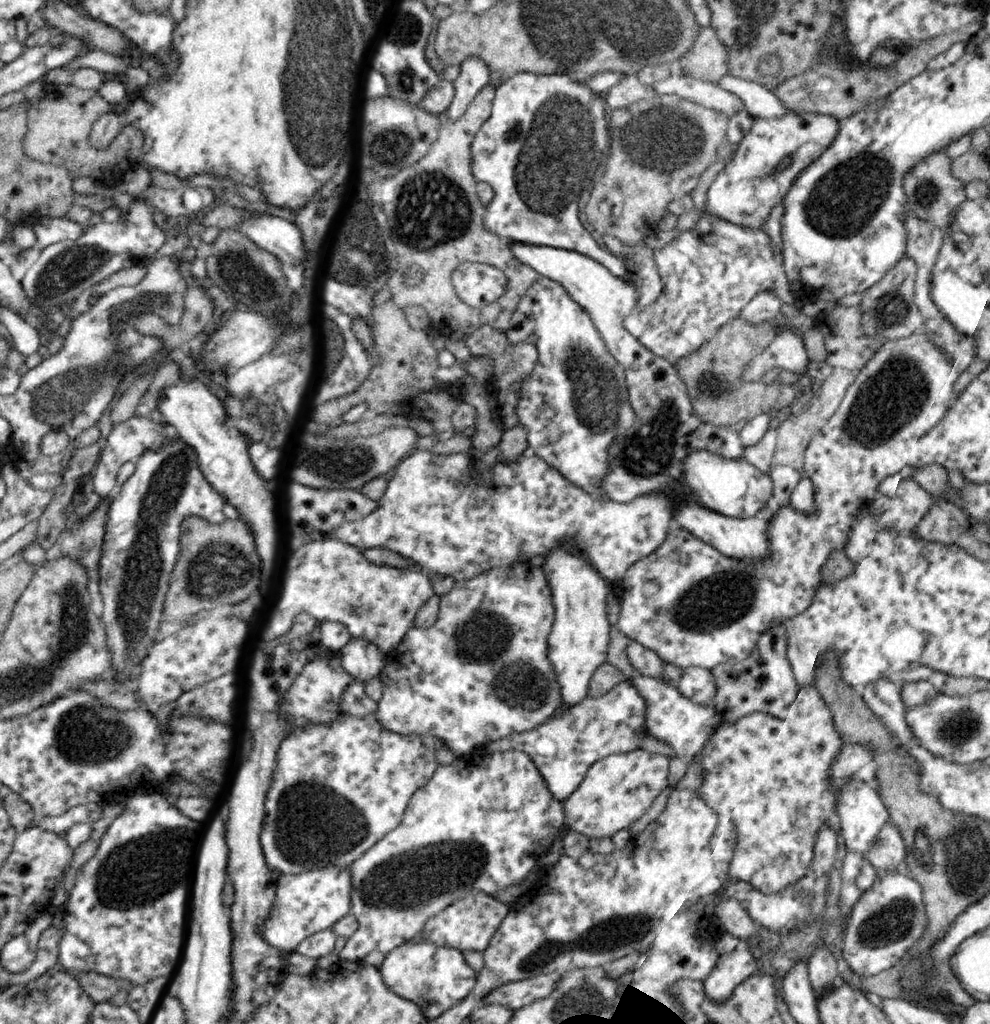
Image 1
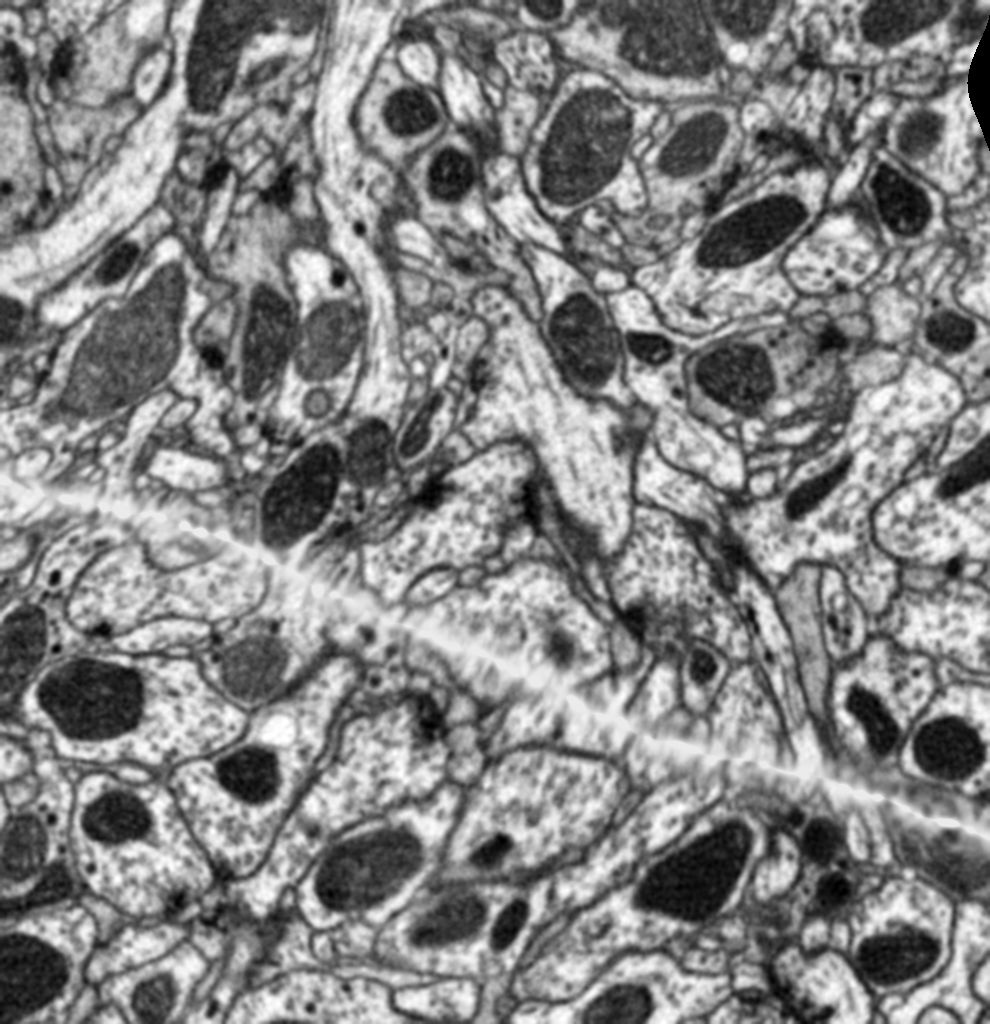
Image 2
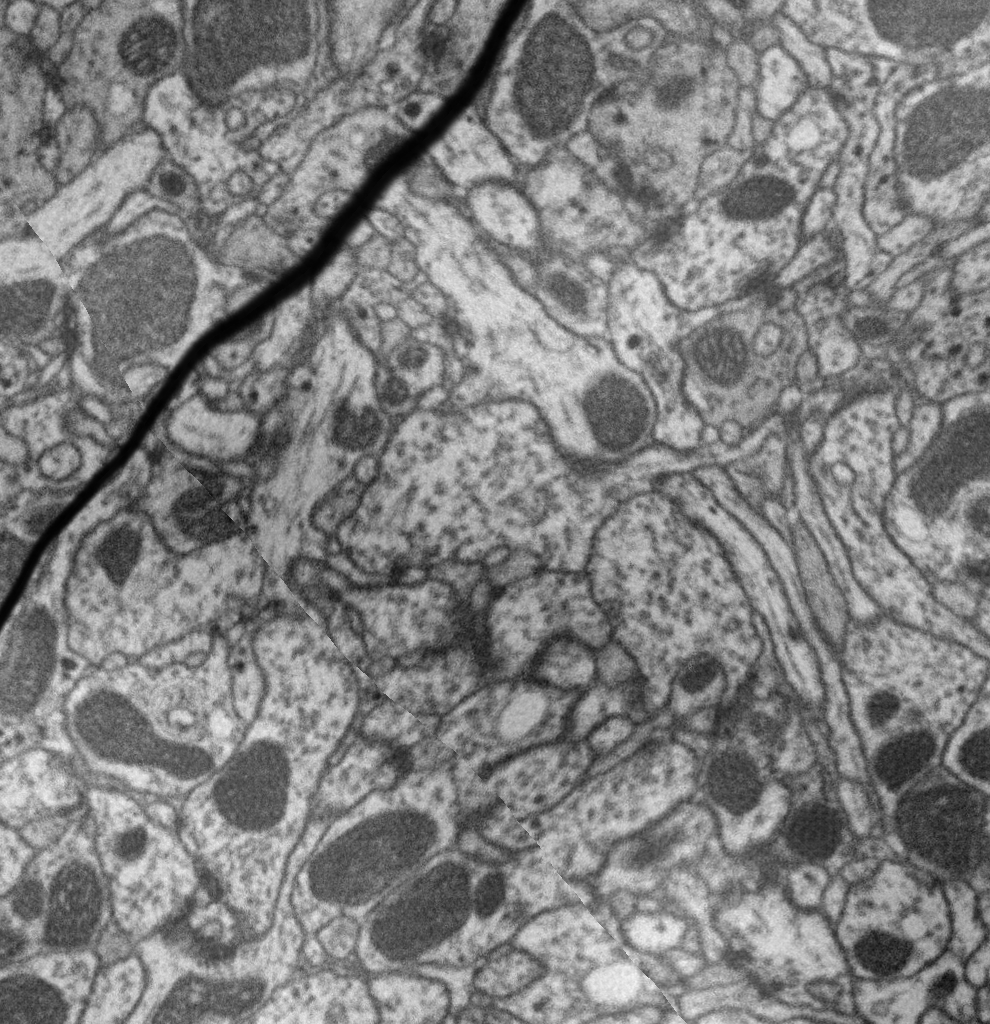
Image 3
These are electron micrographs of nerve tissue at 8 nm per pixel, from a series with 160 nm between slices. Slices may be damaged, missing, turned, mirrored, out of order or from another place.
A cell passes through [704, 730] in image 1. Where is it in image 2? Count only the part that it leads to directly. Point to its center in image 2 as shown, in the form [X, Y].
[662, 688]

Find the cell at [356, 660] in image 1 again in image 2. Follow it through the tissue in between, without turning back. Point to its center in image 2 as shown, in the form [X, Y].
[463, 511]

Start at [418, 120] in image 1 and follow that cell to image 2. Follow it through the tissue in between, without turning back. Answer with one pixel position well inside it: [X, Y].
[397, 112]

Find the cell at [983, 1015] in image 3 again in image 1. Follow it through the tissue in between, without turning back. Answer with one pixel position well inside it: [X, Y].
[986, 1023]

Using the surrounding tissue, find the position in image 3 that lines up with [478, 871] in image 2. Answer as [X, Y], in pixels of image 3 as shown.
[453, 863]

